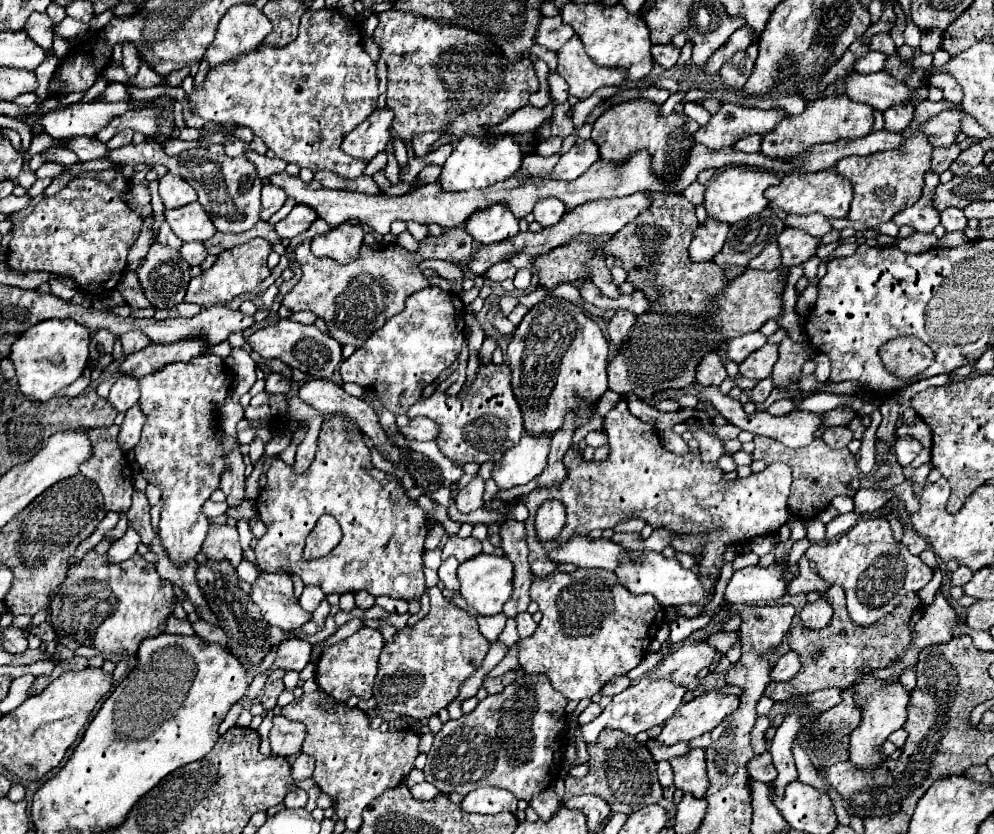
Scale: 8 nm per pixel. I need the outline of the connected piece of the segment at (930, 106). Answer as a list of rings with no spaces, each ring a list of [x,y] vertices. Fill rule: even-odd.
[[[926,100],[922,102],[916,112],[914,112],[914,118],[918,122],[924,122],[928,116],[934,116],[934,114],[940,114],[944,110],[962,110],[960,104],[952,104],[952,102],[946,102],[946,100],[940,100],[940,102],[932,102],[932,100]]]

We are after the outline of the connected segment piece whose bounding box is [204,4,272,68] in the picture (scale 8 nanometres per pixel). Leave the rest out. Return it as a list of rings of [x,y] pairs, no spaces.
[[[252,4],[232,6],[220,20],[214,42],[208,46],[204,60],[210,68],[218,68],[242,54],[256,50],[272,32],[268,16]]]

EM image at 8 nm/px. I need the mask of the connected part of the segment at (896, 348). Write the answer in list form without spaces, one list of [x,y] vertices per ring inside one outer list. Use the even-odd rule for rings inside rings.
[[[898,336],[896,340],[882,344],[880,358],[892,376],[910,380],[934,362],[934,352],[928,344],[914,336]]]

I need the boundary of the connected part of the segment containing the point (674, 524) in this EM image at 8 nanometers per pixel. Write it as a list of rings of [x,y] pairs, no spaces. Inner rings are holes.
[[[624,398],[620,400],[620,404],[616,408],[612,408],[606,414],[604,432],[606,432],[606,436],[612,444],[606,460],[586,462],[582,458],[582,454],[578,454],[576,450],[568,450],[564,454],[564,468],[568,468],[566,480],[562,480],[554,488],[536,488],[536,490],[532,490],[530,494],[526,494],[524,498],[518,500],[528,508],[528,520],[524,522],[526,524],[526,542],[528,542],[530,550],[528,560],[530,560],[532,572],[538,578],[550,576],[558,570],[560,564],[552,564],[552,560],[548,558],[548,551],[567,542],[571,535],[588,534],[596,528],[602,528],[602,530],[614,528],[620,520],[626,520],[630,516],[638,516],[646,510],[648,512],[648,524],[652,528],[666,528],[674,534],[706,534],[708,536],[710,542],[708,542],[704,554],[698,554],[696,560],[698,560],[698,566],[702,568],[700,578],[702,578],[704,586],[712,588],[712,584],[716,582],[720,568],[722,568],[722,554],[726,552],[726,548],[730,544],[750,542],[754,536],[760,536],[760,534],[774,534],[774,532],[778,532],[778,528],[782,524],[786,524],[792,518],[790,512],[788,512],[788,490],[790,490],[790,484],[792,484],[792,472],[782,462],[768,466],[760,474],[750,474],[748,478],[736,478],[732,482],[726,482],[722,478],[722,470],[714,462],[702,462],[700,460],[698,450],[692,450],[686,456],[670,454],[662,446],[656,430],[628,412],[628,404],[626,404]],[[544,500],[562,500],[567,513],[566,524],[560,536],[555,542],[546,545],[538,544],[538,540],[534,536],[534,514]]]

